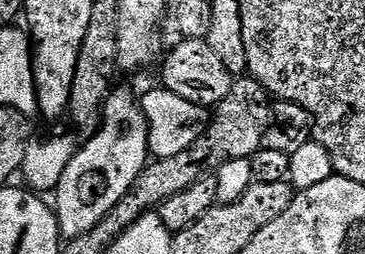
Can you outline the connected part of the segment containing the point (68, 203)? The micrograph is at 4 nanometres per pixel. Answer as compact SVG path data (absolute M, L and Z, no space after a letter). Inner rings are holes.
M113 89L104 101L102 121L95 136L87 139L73 154L55 187L54 209L61 237L77 238L94 228L94 224L98 224L130 190L130 185L147 166L150 153L148 122L140 108L139 97L128 90Z

